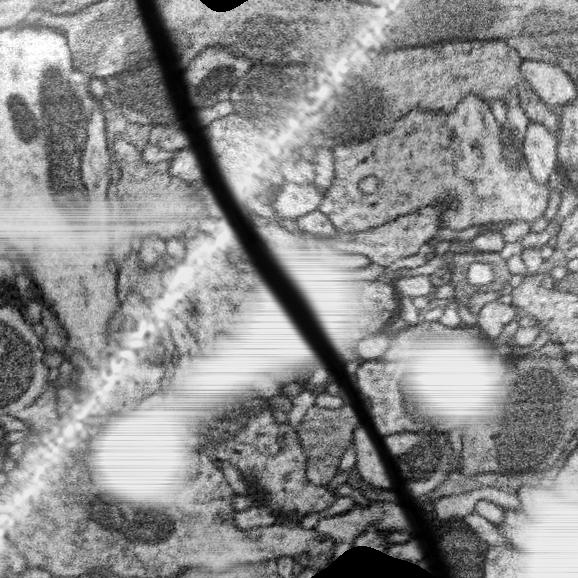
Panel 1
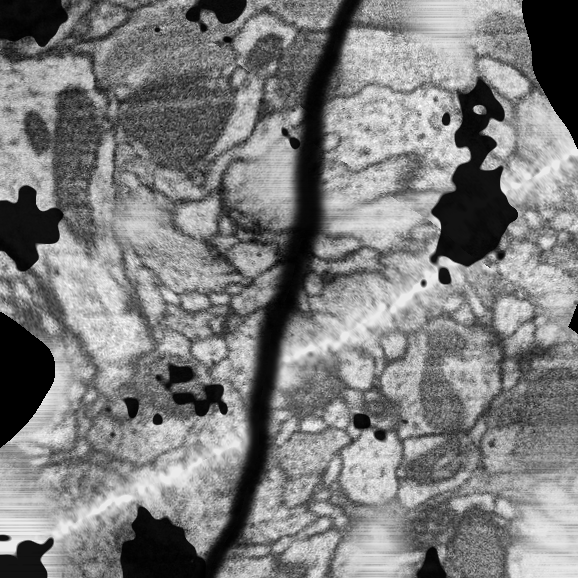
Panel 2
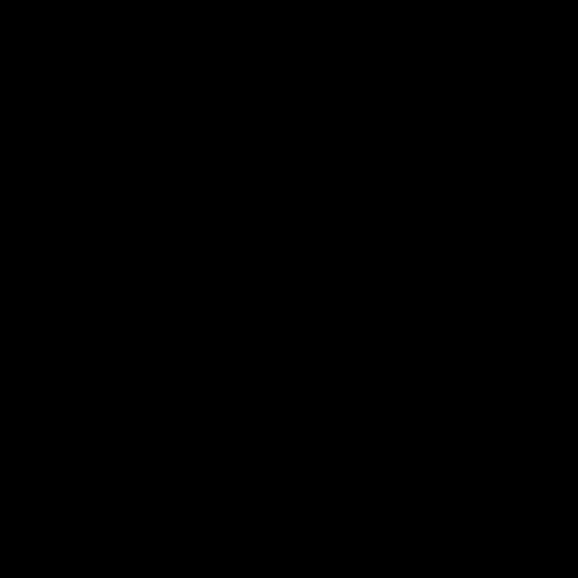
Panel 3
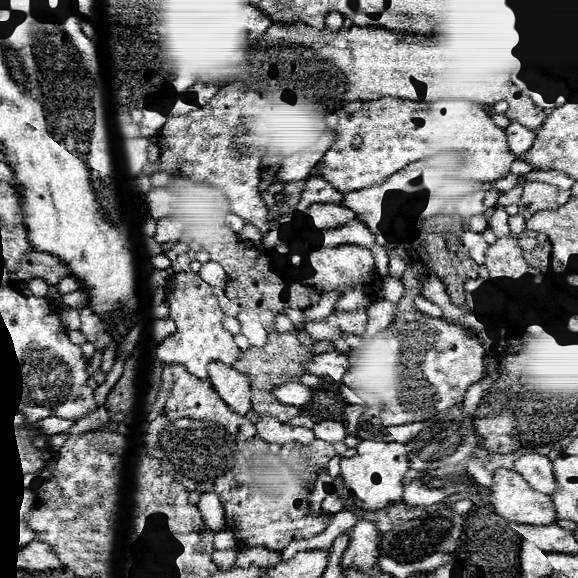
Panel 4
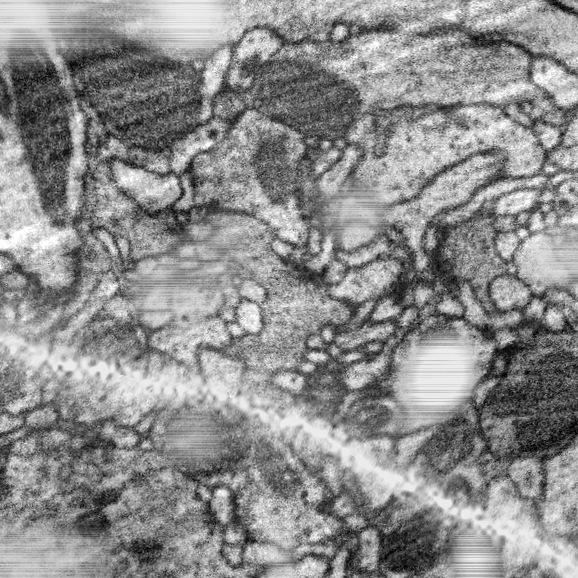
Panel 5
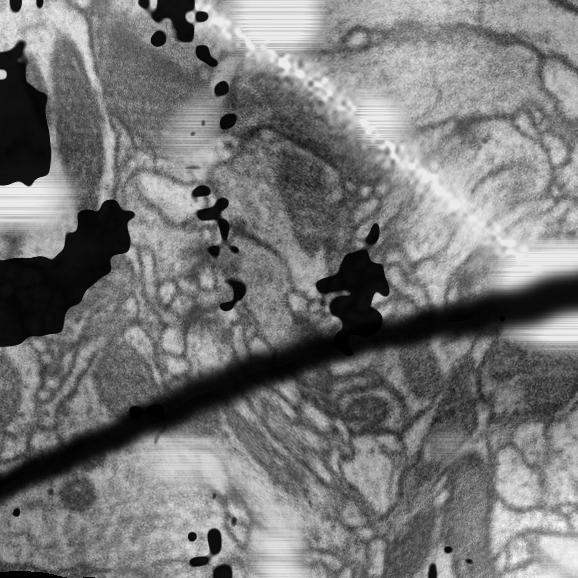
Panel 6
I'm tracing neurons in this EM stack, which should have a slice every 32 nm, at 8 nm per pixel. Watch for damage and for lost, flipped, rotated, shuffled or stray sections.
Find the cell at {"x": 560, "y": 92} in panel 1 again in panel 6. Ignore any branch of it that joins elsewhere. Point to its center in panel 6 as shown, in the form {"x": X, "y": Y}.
{"x": 576, "y": 97}

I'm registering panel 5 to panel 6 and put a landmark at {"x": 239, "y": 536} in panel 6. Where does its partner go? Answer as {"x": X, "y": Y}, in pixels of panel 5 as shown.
{"x": 232, "y": 558}

